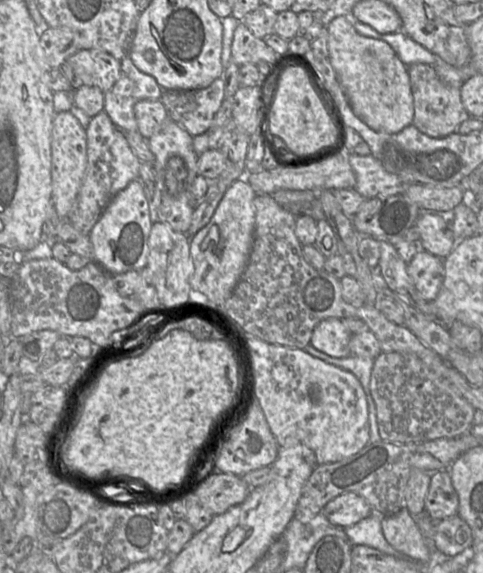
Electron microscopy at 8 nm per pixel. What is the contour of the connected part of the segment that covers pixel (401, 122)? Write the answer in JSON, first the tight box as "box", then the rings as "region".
{"box":[328,16,414,133],"region":[[[338,16],[328,25],[331,64],[354,113],[372,130],[398,133],[413,125],[414,104],[408,66],[382,40],[359,34],[350,17]]]}

